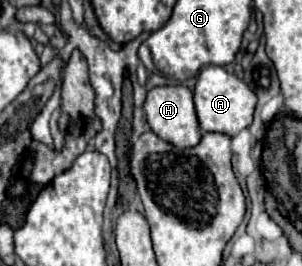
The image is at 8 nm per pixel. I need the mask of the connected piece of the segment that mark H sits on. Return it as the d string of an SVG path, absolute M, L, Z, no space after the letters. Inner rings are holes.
M165 85L165 87L151 89L143 109L145 109L145 117L151 131L155 131L161 139L177 147L195 147L201 141L201 127L195 113L193 93L185 85Z

